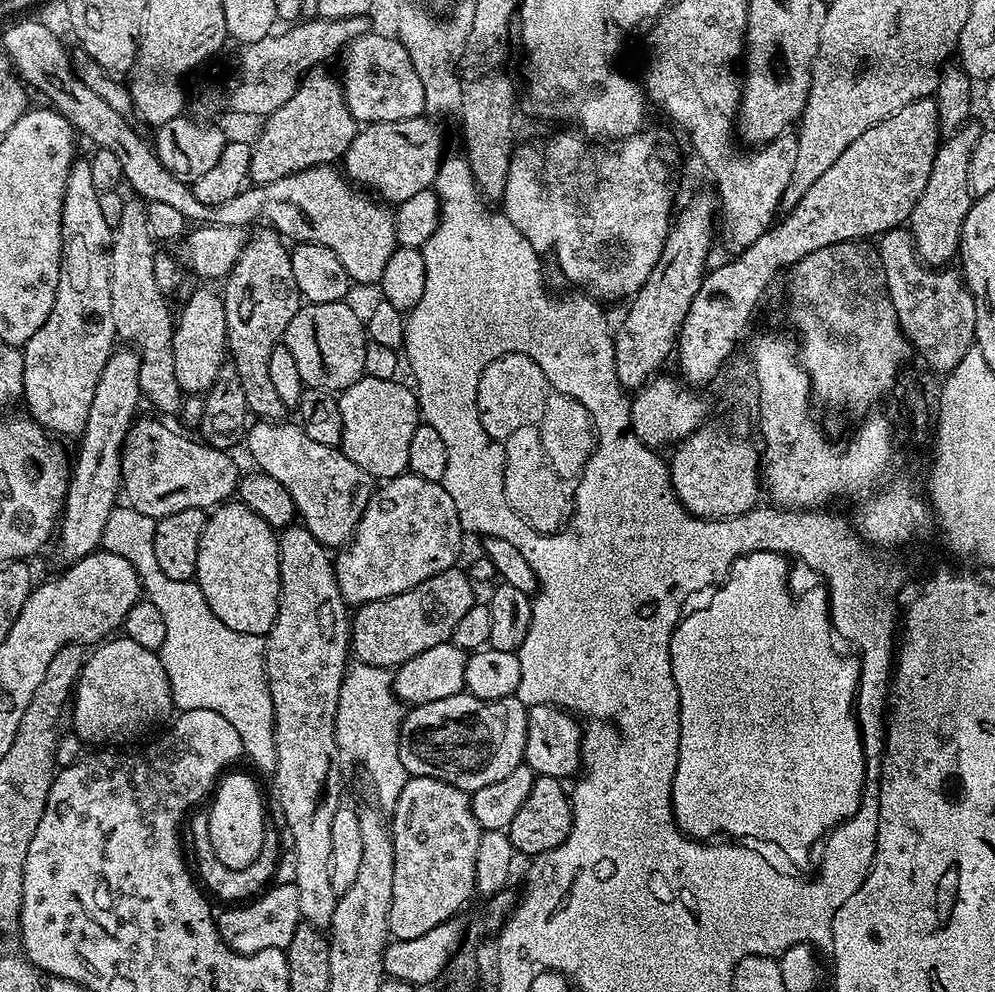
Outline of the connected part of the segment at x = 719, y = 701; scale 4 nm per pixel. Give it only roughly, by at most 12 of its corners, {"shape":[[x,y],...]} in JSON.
{"shape":[[739,556],[672,631],[685,836],[794,863],[858,810],[858,668],[822,604],[766,654]]}

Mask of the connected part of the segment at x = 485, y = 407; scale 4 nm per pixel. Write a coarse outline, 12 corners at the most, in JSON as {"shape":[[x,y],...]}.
{"shape":[[520,352],[488,363],[479,421],[493,440],[539,423],[551,393]]}

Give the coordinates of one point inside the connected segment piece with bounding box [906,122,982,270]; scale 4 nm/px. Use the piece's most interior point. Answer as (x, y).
(936, 222)

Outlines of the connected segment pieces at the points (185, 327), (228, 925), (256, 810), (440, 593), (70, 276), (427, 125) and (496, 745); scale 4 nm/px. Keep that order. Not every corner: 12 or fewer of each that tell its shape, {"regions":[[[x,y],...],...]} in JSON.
{"regions":[[[196,292],[175,317],[174,374],[203,394],[226,363],[224,301]],[[295,883],[216,916],[225,946],[286,950],[302,923]],[[248,776],[215,785],[212,841],[224,864],[250,866],[266,819]],[[450,567],[359,605],[351,655],[392,670],[449,643],[478,603]],[[87,159],[62,198],[58,290],[23,403],[79,437],[117,339],[113,229]],[[419,116],[363,125],[342,157],[385,201],[432,188],[440,132]],[[463,691],[400,726],[409,777],[471,794],[524,759],[528,708]]]}

